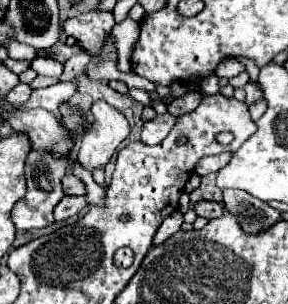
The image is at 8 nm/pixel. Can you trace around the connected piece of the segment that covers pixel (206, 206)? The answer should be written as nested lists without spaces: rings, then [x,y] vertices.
[[[200,201],[194,205],[194,211],[198,217],[204,219],[216,219],[224,215],[224,205],[222,203],[214,203],[214,201]]]

